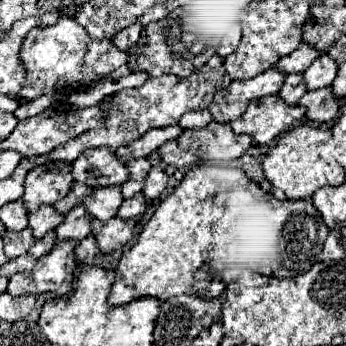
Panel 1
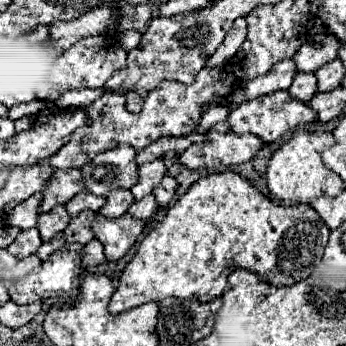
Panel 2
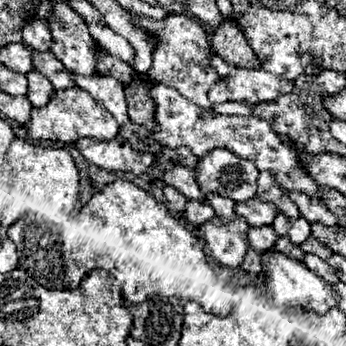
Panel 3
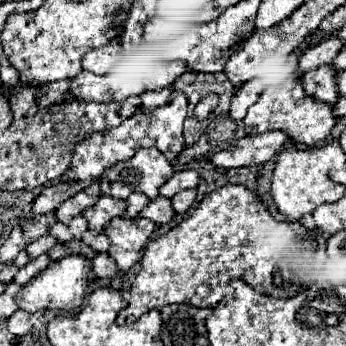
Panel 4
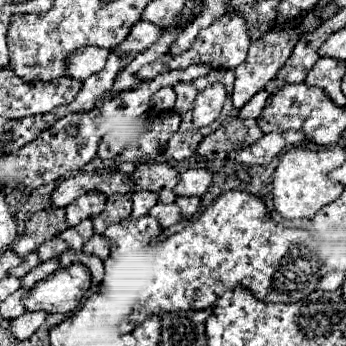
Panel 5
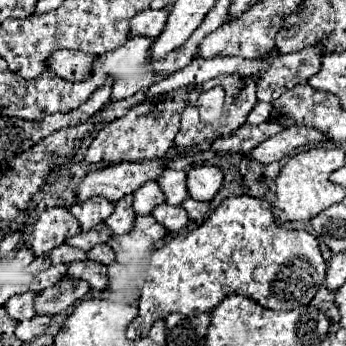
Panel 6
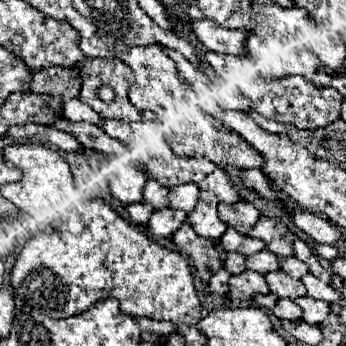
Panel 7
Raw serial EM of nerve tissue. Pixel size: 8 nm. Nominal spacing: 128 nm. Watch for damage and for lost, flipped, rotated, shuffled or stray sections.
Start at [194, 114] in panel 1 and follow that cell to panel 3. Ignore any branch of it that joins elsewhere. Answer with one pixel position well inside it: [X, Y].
[106, 91]

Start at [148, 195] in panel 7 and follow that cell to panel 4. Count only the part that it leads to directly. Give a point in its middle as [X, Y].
[148, 170]

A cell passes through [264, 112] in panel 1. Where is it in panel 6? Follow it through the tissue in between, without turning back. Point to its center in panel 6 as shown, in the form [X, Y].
[303, 106]

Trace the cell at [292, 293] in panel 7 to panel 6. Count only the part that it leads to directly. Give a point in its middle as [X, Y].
[49, 278]

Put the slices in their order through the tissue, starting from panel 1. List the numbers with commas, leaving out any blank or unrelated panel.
1, 2, 3, 4, 5, 6, 7

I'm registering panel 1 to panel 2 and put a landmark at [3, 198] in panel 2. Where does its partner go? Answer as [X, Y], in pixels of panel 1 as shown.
[3, 198]

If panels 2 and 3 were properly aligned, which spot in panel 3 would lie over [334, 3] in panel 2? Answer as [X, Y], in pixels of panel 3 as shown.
[15, 6]

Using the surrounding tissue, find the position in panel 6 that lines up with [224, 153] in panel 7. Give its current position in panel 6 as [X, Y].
[117, 150]

